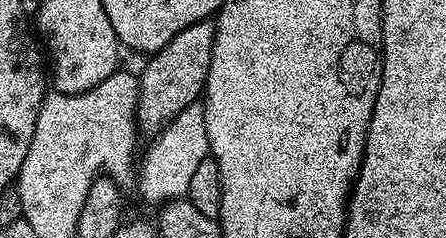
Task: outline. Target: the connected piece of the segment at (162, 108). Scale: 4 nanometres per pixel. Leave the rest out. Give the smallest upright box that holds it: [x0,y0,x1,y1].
[138,18,214,136]

